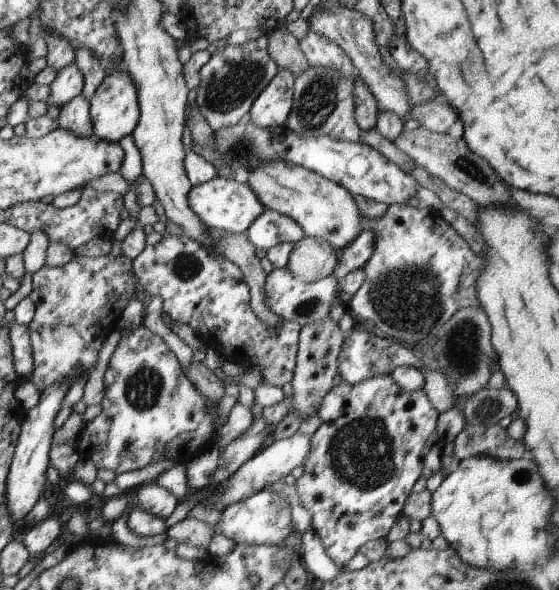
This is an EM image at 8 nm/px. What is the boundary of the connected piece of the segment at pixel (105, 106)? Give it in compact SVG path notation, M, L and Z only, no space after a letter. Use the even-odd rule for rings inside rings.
M123 66L115 72L106 73L88 103L92 132L99 140L119 142L121 138L132 134L133 129L137 126L139 116L137 90L135 90L134 82L131 82L130 75Z

